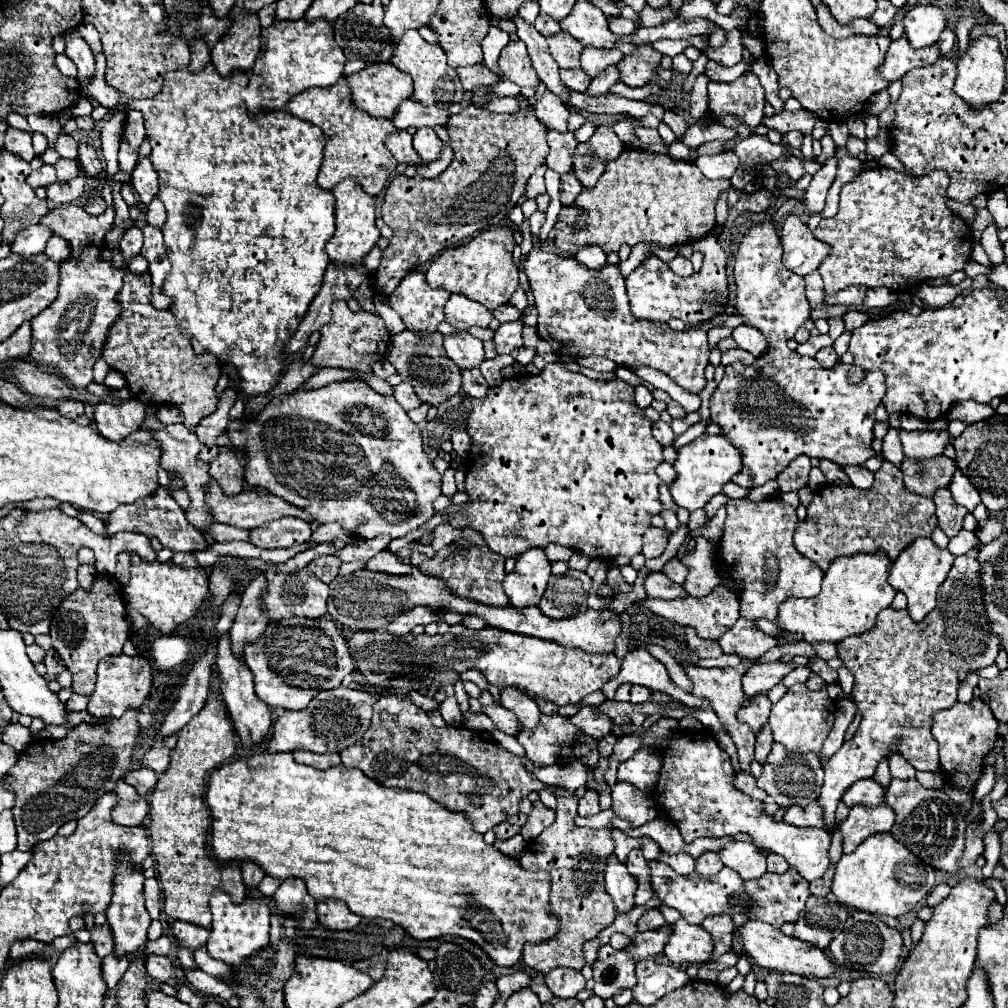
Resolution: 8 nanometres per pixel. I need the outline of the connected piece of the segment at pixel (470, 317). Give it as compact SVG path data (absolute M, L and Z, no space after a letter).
M451 294L451 300L445 304L445 320L459 330L469 330L471 326L489 326L493 314L467 296Z

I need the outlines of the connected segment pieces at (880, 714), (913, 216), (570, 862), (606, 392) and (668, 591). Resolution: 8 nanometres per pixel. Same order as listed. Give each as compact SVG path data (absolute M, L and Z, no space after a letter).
M981 544L955 558L947 580L939 586L937 606L923 622L913 622L907 610L885 608L879 612L869 632L849 636L837 644L839 658L855 674L853 700L863 718L855 736L845 742L825 764L825 782L817 798L825 816L825 830L835 826L835 810L843 792L857 780L871 778L883 756L899 750L915 770L941 770L939 748L931 734L935 712L957 702L959 670L977 672L991 666L1001 648L1001 640L989 628L985 602L981 600L981 580L977 552Z
M885 166L863 170L853 182L845 184L841 190L839 212L833 218L823 218L813 230L813 236L833 246L833 254L827 256L817 268L825 282L825 292L837 294L851 284L861 284L867 288L885 286L897 294L903 294L911 292L929 278L951 276L955 270L961 270L971 258L969 252L973 248L973 236L969 224L945 206L947 184L949 176L941 170L913 178Z
M565 792L565 796L557 796L557 818L555 822L541 832L539 838L527 844L523 854L523 868L527 870L545 870L551 874L551 912L559 920L559 932L557 938L549 938L545 942L537 944L525 944L523 948L523 962L529 968L535 968L543 974L551 972L553 968L575 968L581 970L585 966L583 958L583 942L595 938L603 928L607 928L617 914L617 908L613 908L613 900L609 900L609 894L605 892L603 872L605 872L605 858L613 854L613 840L609 830L591 830L591 828L577 828L575 818L577 816L577 800L573 794Z
M551 362L545 366L541 374L525 374L521 378L507 378L501 386L489 388L487 398L473 400L473 412L467 418L467 432L473 440L469 450L469 468L465 478L465 490L469 492L469 506L459 510L449 518L449 524L455 528L471 526L473 530L481 532L487 540L489 550L505 556L515 558L517 554L523 554L529 548L545 548L549 542L577 548L577 552L583 552L589 558L613 558L617 554L623 556L635 556L641 552L641 536L651 526L651 516L661 512L661 500L659 500L659 476L655 474L655 468L663 462L661 446L657 444L655 436L651 434L651 420L643 414L643 410L635 404L633 398L633 386L629 386L623 380L591 380L579 372L567 370L561 362Z
M649 572L645 578L645 592L653 598L663 598L663 600L673 600L677 596L685 596L683 586L673 584L671 580L667 580L667 576L663 572Z

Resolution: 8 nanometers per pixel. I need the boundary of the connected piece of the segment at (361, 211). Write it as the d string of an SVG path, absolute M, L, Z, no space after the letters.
M341 180L337 186L333 186L333 196L335 196L335 220L337 220L337 230L333 238L327 242L325 252L329 254L331 262L337 266L345 264L361 264L363 256L377 244L381 238L376 221L376 208L373 196L363 192L363 188L355 180Z

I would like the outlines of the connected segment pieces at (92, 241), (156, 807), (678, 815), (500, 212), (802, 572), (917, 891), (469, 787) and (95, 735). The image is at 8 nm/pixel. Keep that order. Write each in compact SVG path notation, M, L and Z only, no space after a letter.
M67 204L51 208L39 222L71 244L71 256L61 264L57 300L31 320L33 340L29 358L41 368L59 370L75 388L85 388L93 380L91 370L101 356L109 324L113 324L121 314L115 294L123 286L121 278L125 270L113 268L111 262L99 260L99 254L105 246L105 234L113 226L113 218L115 206L107 206L101 216L89 216L81 206Z
M209 696L201 712L183 728L179 730L177 746L171 750L171 764L169 768L159 776L159 782L149 794L149 836L151 836L151 852L157 860L157 872L161 880L161 890L165 896L165 914L173 920L183 920L195 926L209 928L209 898L215 890L225 890L235 904L245 900L245 884L241 878L241 866L237 862L229 864L215 864L205 854L205 834L209 828L209 808L205 804L205 776L223 764L233 752L235 752L235 740L233 740L233 724L225 708L221 706L221 700Z
M695 732L691 738L685 738L685 734L677 734L675 738L671 738L667 742L667 746L663 750L663 768L661 768L659 782L657 782L659 786L655 786L655 792L653 792L653 800L657 802L661 814L669 816L669 820L679 828L685 842L693 842L695 838L701 838L701 836L721 838L721 836L733 836L733 834L745 832L745 834L751 834L753 840L757 842L757 846L761 846L763 850L783 856L789 862L789 866L795 866L807 882L821 878L825 874L825 870L829 868L827 852L831 846L830 833L825 832L823 828L797 828L797 826L791 826L785 822L775 822L771 816L761 812L763 802L737 792L733 786L733 780L735 780L735 774L733 774L731 758L719 746L719 742L713 734Z
M469 104L459 114L449 116L449 124L445 128L451 136L451 148L455 152L449 168L433 180L427 180L421 176L407 178L405 174L397 174L385 190L381 218L385 220L385 224L391 226L393 238L389 246L383 250L381 266L375 272L377 292L391 294L407 272L415 270L417 266L429 264L445 248L453 248L485 228L503 226L509 212L523 196L523 188L529 176L535 172L537 166L545 164L545 156L549 154L547 128L537 120L533 108L517 110L513 114L495 114L495 112L489 112L487 108L477 108Z
M769 498L763 502L733 500L731 514L725 520L725 538L721 540L721 550L731 550L731 562L721 560L723 576L741 586L741 616L749 620L777 620L777 608L783 600L791 596L813 598L819 594L823 572L801 556L793 546L793 532L797 530L797 514L793 506L783 504L779 498Z
M889 832L875 834L861 842L851 854L843 854L835 864L835 876L831 892L845 908L855 908L871 914L883 914L899 918L913 910L925 894L935 886L935 870L911 854Z
M397 694L381 696L375 702L369 730L365 732L361 742L357 742L353 748L347 748L341 752L341 762L349 768L359 768L361 772L365 772L365 776L379 782L381 786L427 794L431 800L439 802L441 806L445 806L453 812L465 814L467 820L471 822L471 826L481 834L491 830L495 824L507 820L509 816L517 814L521 798L529 796L529 792L544 788L548 788L552 792L555 790L555 787L529 776L529 772L521 764L519 756L499 752L497 744L493 744L491 740L483 740L477 732L467 730L463 726L435 728L431 724L429 714L423 708L415 706L413 702L409 702L407 698L397 696Z
M129 708L121 718L105 718L105 724L81 722L61 740L37 738L19 752L19 760L5 774L5 786L15 790L13 816L19 850L53 838L65 822L85 816L105 792L115 788L117 780L129 770L133 744L141 732L137 720L141 712L141 708Z

